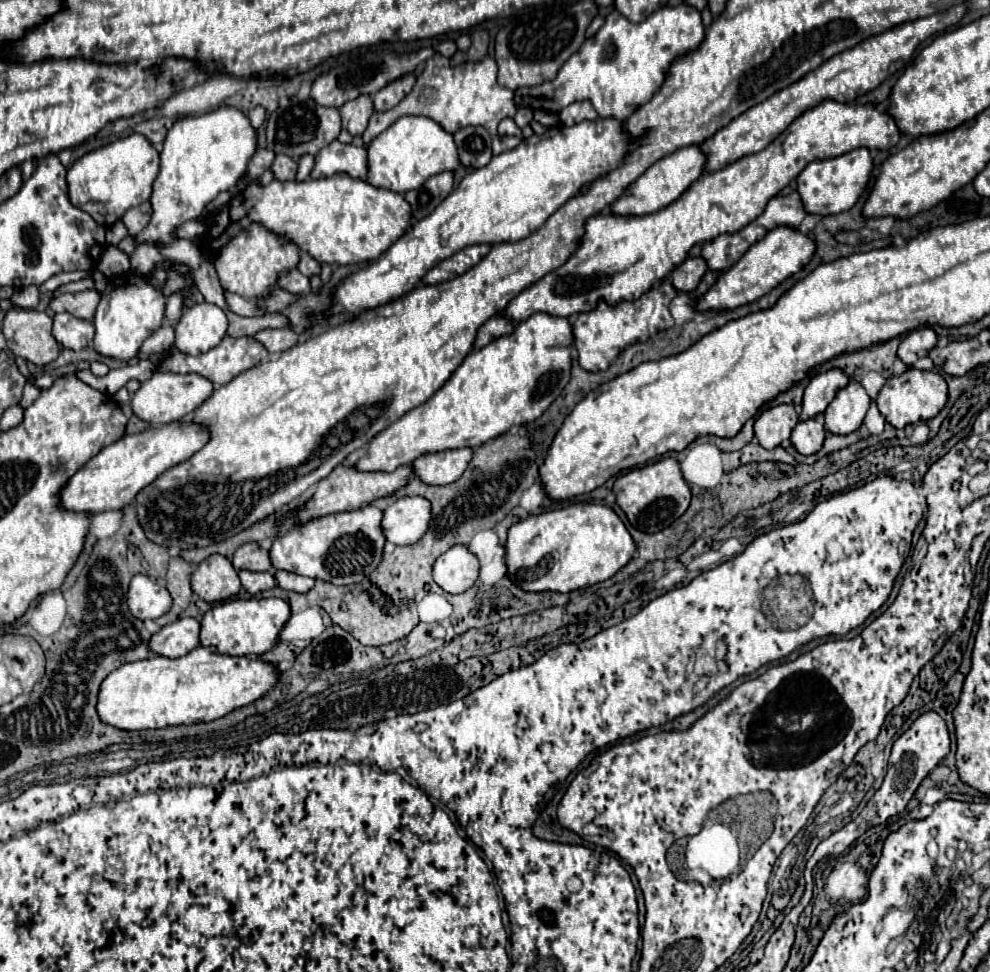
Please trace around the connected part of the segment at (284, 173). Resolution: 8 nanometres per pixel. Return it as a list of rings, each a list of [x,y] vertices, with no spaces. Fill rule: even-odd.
[[[276,154],[274,162],[272,162],[272,166],[270,166],[270,170],[274,172],[274,178],[280,180],[280,182],[294,180],[294,176],[296,176],[296,168],[298,168],[296,160],[288,158],[286,154]]]

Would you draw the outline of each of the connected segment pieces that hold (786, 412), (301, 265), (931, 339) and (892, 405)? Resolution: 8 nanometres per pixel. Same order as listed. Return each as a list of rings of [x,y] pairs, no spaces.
[[[780,404],[780,406],[772,406],[772,408],[764,410],[756,418],[754,432],[756,432],[760,446],[766,450],[772,450],[772,448],[780,446],[782,440],[790,438],[796,424],[798,424],[798,414],[796,414],[794,406]]]
[[[302,252],[300,254],[300,262],[296,266],[304,276],[312,276],[312,274],[320,274],[320,264],[308,254],[308,252]]]
[[[918,328],[908,332],[898,348],[898,358],[906,364],[912,366],[918,358],[926,356],[934,346],[936,346],[936,332],[932,328]]]
[[[908,368],[904,374],[886,380],[882,390],[878,392],[876,406],[894,428],[904,428],[918,420],[934,418],[944,408],[946,400],[948,400],[948,386],[938,372]]]

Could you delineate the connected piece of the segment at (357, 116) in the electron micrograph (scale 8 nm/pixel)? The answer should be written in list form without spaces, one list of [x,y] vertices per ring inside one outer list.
[[[362,94],[356,100],[348,100],[340,108],[340,114],[342,114],[342,128],[346,128],[352,136],[364,134],[364,130],[368,126],[368,120],[374,114],[372,98],[366,96],[366,94]]]

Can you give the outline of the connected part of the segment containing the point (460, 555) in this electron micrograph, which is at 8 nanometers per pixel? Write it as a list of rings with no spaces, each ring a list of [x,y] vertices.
[[[462,544],[446,550],[434,564],[434,582],[448,594],[460,594],[478,580],[480,564],[476,556]]]

